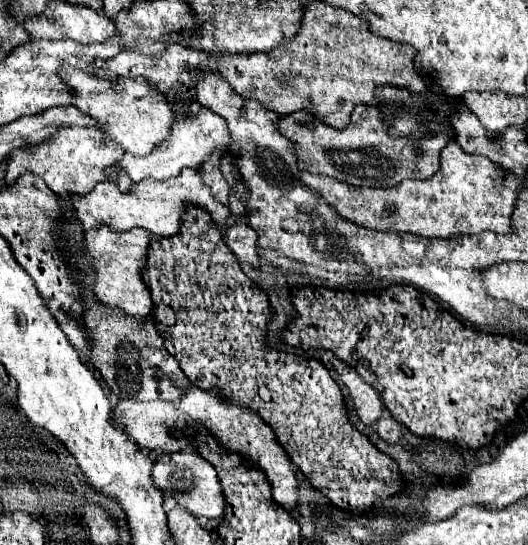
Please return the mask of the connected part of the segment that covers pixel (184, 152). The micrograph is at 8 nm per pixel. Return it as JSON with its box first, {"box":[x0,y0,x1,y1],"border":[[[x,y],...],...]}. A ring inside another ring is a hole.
{"box":[117,107,229,183],"border":[[[199,107],[197,119],[185,119],[185,117],[177,119],[171,127],[169,139],[161,141],[149,155],[135,157],[135,155],[125,153],[117,165],[119,165],[119,169],[123,169],[127,173],[127,177],[133,183],[139,183],[145,177],[163,181],[169,177],[177,177],[181,173],[181,169],[185,169],[185,167],[201,165],[217,147],[229,149],[229,131],[225,131],[225,119],[221,119],[221,115],[213,115],[213,111],[209,111],[207,107]]]}

